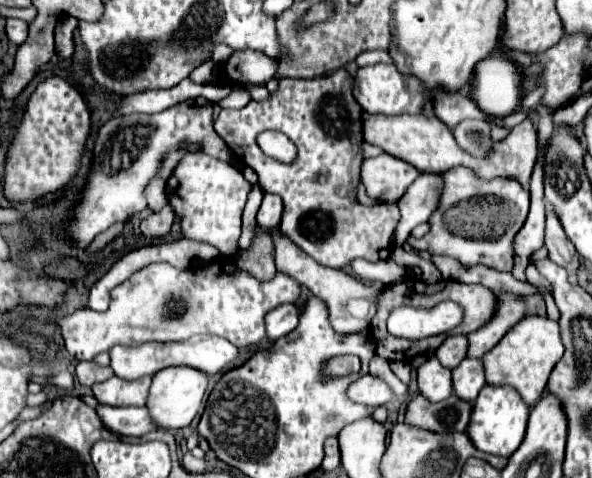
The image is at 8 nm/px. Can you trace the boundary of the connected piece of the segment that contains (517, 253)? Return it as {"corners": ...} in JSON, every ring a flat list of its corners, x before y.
{"corners":[[542,156,538,158,538,164,534,166,532,182,530,182,530,214,516,234,514,240,514,266,511,271,518,280,527,282,525,270,530,264,530,254,544,246,544,176,542,176]]}

